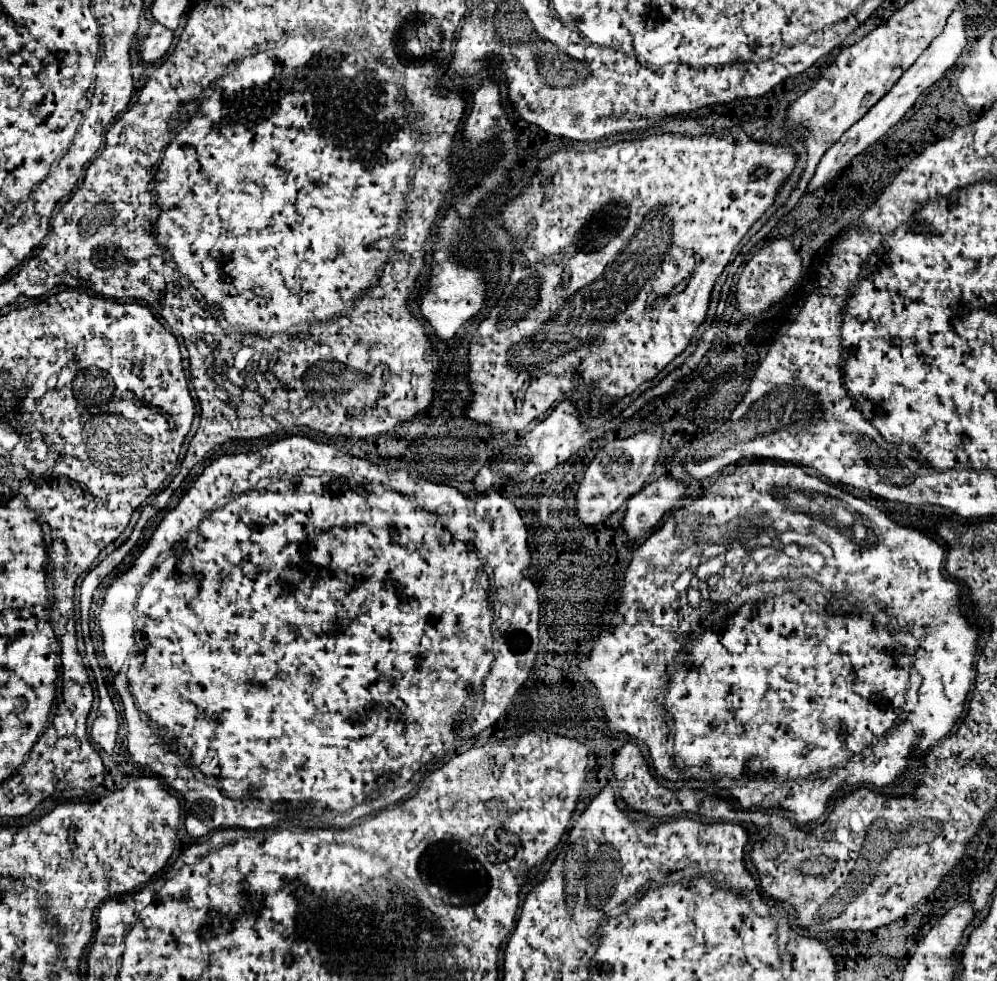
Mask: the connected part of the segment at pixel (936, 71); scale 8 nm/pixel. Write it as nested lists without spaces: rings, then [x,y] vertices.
[[[965,8],[953,10],[953,14],[951,14],[949,20],[947,20],[945,30],[931,42],[931,46],[921,54],[921,58],[919,58],[919,60],[901,76],[901,80],[869,110],[869,114],[865,114],[857,124],[853,124],[853,126],[839,138],[839,142],[837,142],[835,146],[831,146],[831,148],[823,154],[823,158],[821,158],[817,170],[815,170],[815,176],[811,178],[809,190],[815,190],[815,188],[823,186],[825,182],[833,180],[835,174],[837,174],[845,164],[849,164],[853,156],[857,156],[857,154],[863,152],[869,144],[873,144],[875,140],[879,140],[893,124],[897,124],[897,122],[903,118],[903,114],[915,104],[915,100],[917,100],[931,84],[935,84],[939,78],[945,76],[947,70],[951,70],[951,68],[955,66],[957,58],[963,54],[963,50],[965,50],[965,46],[967,46],[965,28],[967,28],[967,20],[969,20],[969,18],[971,18],[971,14],[967,14]]]

